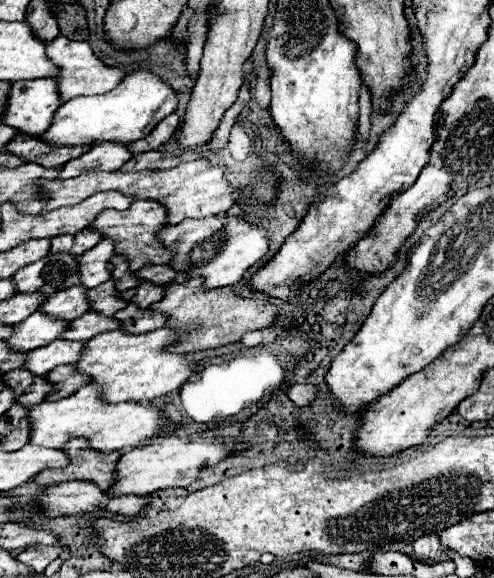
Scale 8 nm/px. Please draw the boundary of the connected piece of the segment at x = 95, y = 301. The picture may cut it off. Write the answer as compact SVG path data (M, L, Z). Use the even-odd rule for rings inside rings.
M108 280L92 290L88 290L88 304L90 310L102 314L102 316L114 316L120 308L124 308L128 302L120 300L114 290L114 282Z

